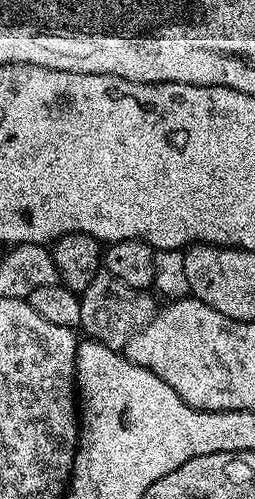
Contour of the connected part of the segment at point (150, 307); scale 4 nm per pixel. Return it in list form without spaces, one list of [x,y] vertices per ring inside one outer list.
[[[103,270],[94,278],[94,282],[90,282],[90,286],[86,286],[84,292],[79,293],[79,297],[82,306],[80,328],[84,332],[83,335],[117,350],[127,346],[128,339],[139,328],[149,324],[158,311],[157,297],[151,291],[126,286],[126,282]]]

